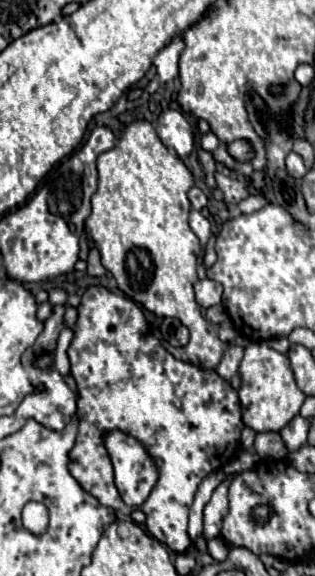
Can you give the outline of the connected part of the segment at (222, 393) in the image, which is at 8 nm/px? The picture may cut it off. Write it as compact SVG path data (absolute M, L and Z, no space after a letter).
M91 287L85 291L83 303L79 307L75 339L71 341L67 353L71 361L71 375L79 389L79 433L77 443L69 453L71 475L105 507L115 511L123 509L125 503L113 481L113 467L103 435L109 431L123 431L139 439L161 471L161 483L155 485L149 499L139 507L147 517L145 529L169 549L185 553L185 549L191 545L187 533L187 513L193 503L197 485L205 475L223 467L239 449L239 437L245 425L241 421L237 391L215 371L199 369L197 365L179 361L167 353L163 345L149 333L141 307L135 301L123 301L123 295L115 295L105 287Z

